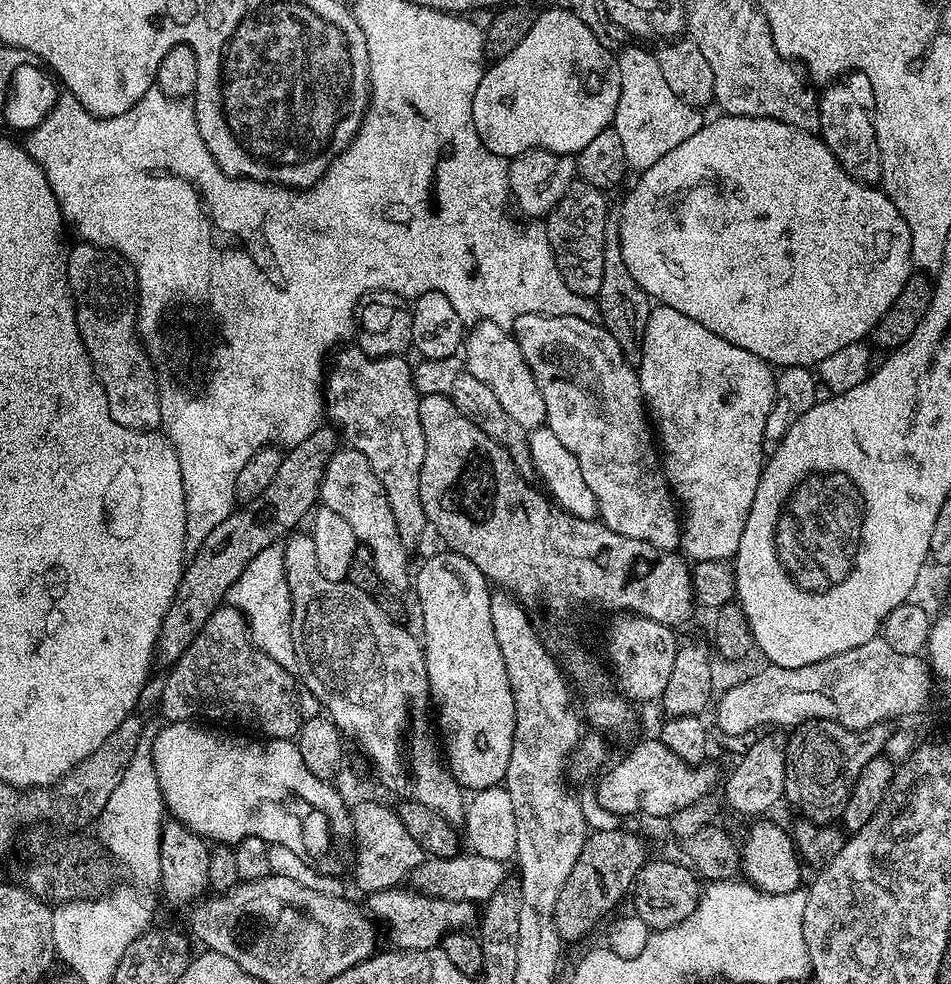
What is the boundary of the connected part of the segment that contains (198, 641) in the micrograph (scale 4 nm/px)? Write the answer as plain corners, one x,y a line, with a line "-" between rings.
231,606
216,608
189,648
178,658
176,664
171,665
169,672
172,673
169,674
168,681
160,692
160,708
158,708
159,715
168,722
173,720
211,722
216,726
231,726
233,729
269,740
292,740
300,733
302,715
300,716
300,708
296,705
297,681
293,673
278,666
274,658
270,658
253,644
248,634
248,621
237,608

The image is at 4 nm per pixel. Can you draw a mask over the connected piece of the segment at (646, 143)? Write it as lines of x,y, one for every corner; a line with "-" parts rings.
621,47
618,52
622,90
618,94
614,127
622,142
629,169
639,174
654,166
658,158
670,154
674,146
686,142
690,134
698,134
706,120
700,117
703,115
697,109
686,106
686,102
682,102
682,98
670,90
662,69
658,67
655,51
628,47

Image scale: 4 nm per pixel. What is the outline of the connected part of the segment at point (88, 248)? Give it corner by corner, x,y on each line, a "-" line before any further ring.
76,242
76,245
73,243
68,253
68,285
72,291
72,299
76,302
76,328
86,346
93,371
104,388
110,406
110,418
114,418
118,426
126,426
135,432
156,432
160,420
162,424
165,419
166,408
162,403
161,381
152,368
153,359
147,356
147,349
137,336
138,287
132,263
112,248
83,242

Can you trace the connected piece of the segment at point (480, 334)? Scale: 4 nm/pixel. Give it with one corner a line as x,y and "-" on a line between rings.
489,320
473,323
464,337
462,359
470,374
478,378
478,382
486,382
486,386
494,390
494,398
498,398
502,410
506,410
506,414
510,414
510,418
514,418
518,426
531,430
545,423
546,404
542,402
534,374
530,366
526,366
526,358
522,358
516,337
505,325

